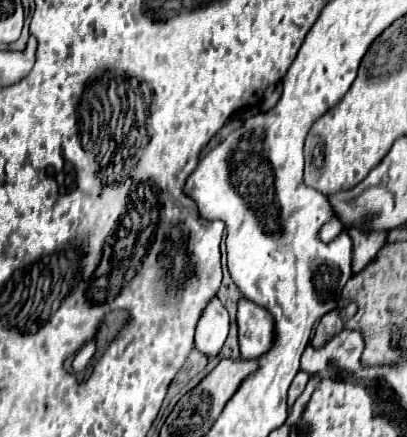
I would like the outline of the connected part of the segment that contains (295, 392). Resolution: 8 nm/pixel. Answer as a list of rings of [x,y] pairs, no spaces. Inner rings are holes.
[[[300,370],[296,374],[296,376],[292,381],[291,389],[288,392],[288,397],[287,397],[288,407],[292,407],[294,405],[297,398],[304,391],[308,380],[309,380],[309,375],[306,372]]]

